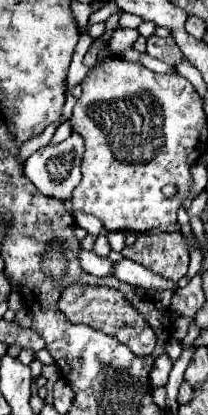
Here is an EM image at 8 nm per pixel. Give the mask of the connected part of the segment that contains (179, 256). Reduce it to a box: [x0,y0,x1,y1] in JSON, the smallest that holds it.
[122,232,190,282]

